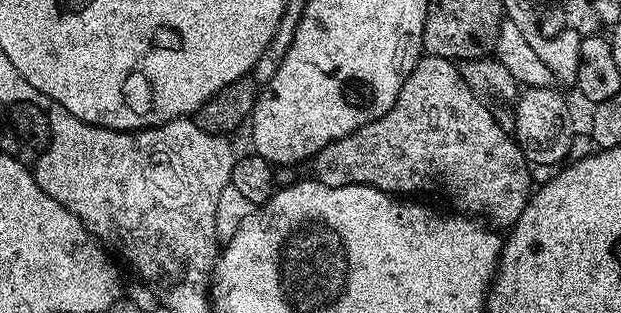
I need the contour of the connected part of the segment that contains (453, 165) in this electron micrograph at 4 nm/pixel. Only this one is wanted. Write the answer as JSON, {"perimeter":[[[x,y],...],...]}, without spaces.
{"perimeter":[[[423,54],[418,64],[414,66],[412,73],[408,77],[408,81],[404,81],[404,85],[400,89],[400,97],[396,97],[396,105],[392,105],[392,109],[388,109],[388,113],[384,113],[384,117],[380,117],[376,121],[372,121],[368,125],[356,129],[348,137],[337,139],[334,143],[329,143],[327,147],[315,153],[313,159],[309,160],[309,167],[309,174],[318,182],[329,187],[362,184],[375,187],[381,191],[388,191],[390,194],[399,197],[426,197],[422,195],[435,195],[438,199],[447,199],[448,202],[455,203],[458,206],[455,208],[467,216],[485,217],[498,229],[513,227],[514,222],[520,217],[520,213],[524,213],[526,202],[528,202],[532,194],[532,167],[531,164],[526,162],[522,150],[518,148],[517,139],[514,138],[513,134],[505,132],[504,129],[500,129],[496,125],[495,118],[488,113],[487,109],[484,109],[480,101],[473,95],[472,89],[463,81],[459,68],[451,60],[428,54]]]}

